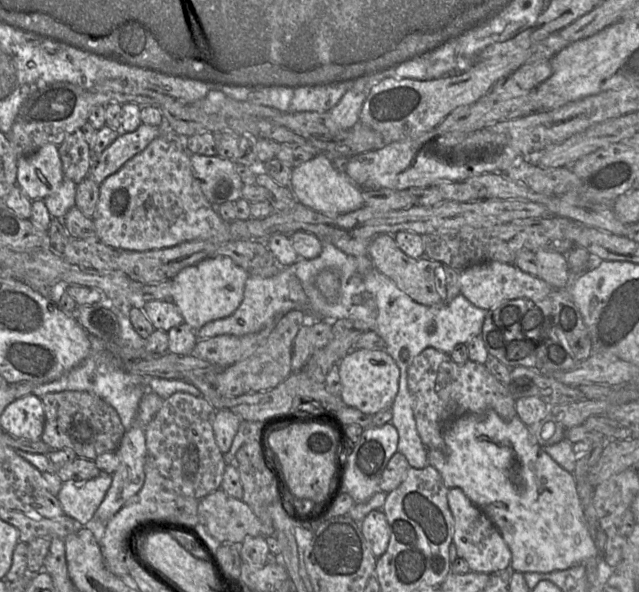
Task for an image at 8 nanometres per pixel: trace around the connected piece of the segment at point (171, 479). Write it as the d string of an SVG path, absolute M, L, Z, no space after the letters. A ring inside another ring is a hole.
M176 392L164 399L145 431L145 465L158 470L162 489L197 500L220 489L226 463L214 438L212 425L215 415L216 410L202 396Z

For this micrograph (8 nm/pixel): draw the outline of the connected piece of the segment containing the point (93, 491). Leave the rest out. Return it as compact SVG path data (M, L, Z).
M106 473L90 480L63 482L56 497L65 515L84 527L93 519L111 483L112 475Z

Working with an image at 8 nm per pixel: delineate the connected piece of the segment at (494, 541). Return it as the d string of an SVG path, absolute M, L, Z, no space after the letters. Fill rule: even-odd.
M450 488L447 498L454 519L453 543L456 546L457 556L466 560L470 571L491 575L511 570L512 552L497 526L467 498L460 488Z

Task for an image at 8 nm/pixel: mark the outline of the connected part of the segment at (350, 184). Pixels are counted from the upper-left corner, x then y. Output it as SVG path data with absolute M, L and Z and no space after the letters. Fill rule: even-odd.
M324 153L293 167L290 188L297 202L328 217L336 217L364 206L362 188L339 171L331 157Z

